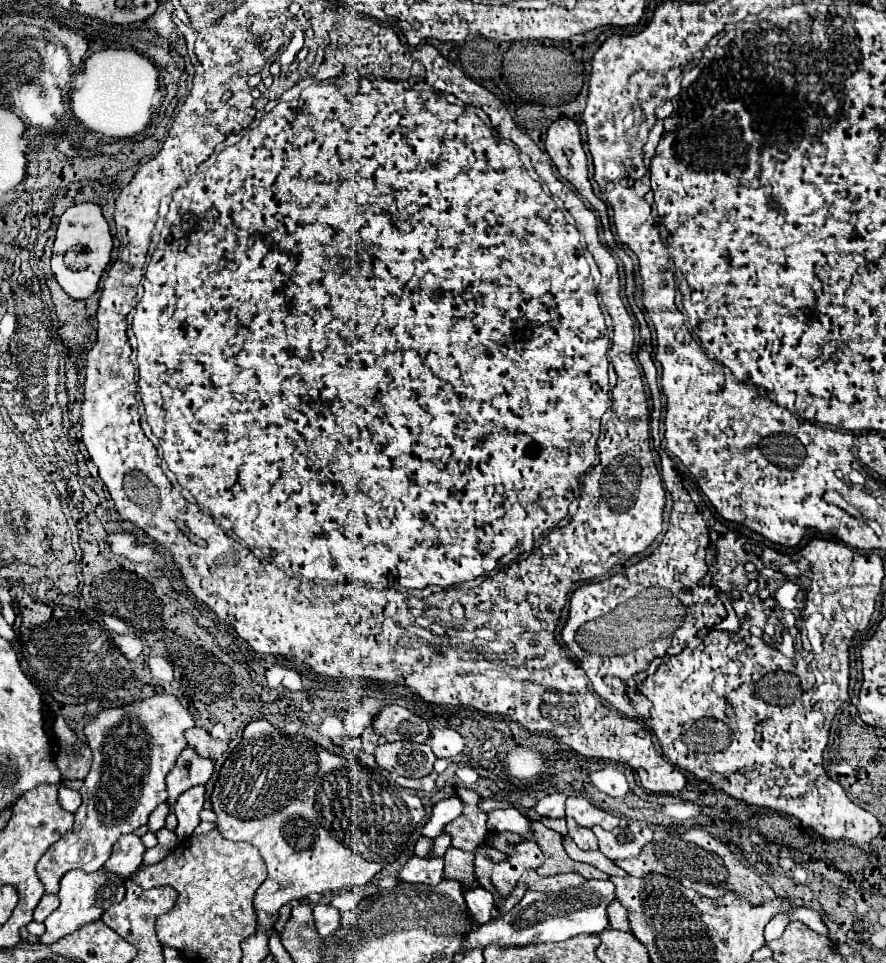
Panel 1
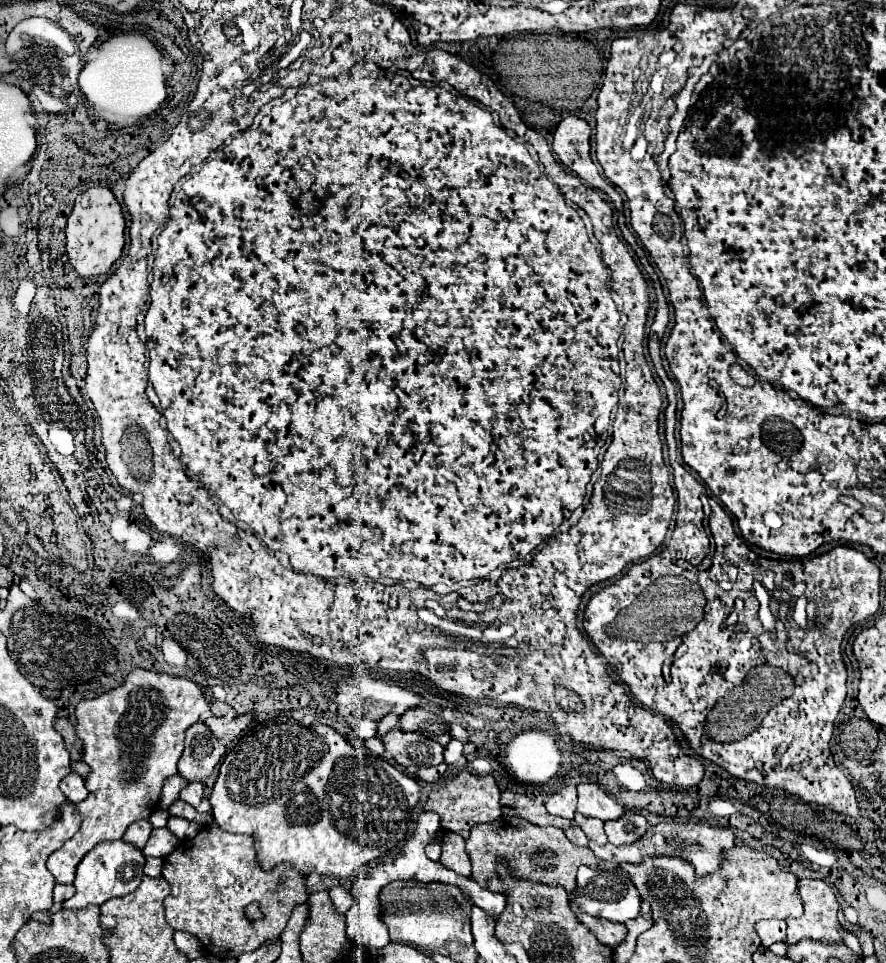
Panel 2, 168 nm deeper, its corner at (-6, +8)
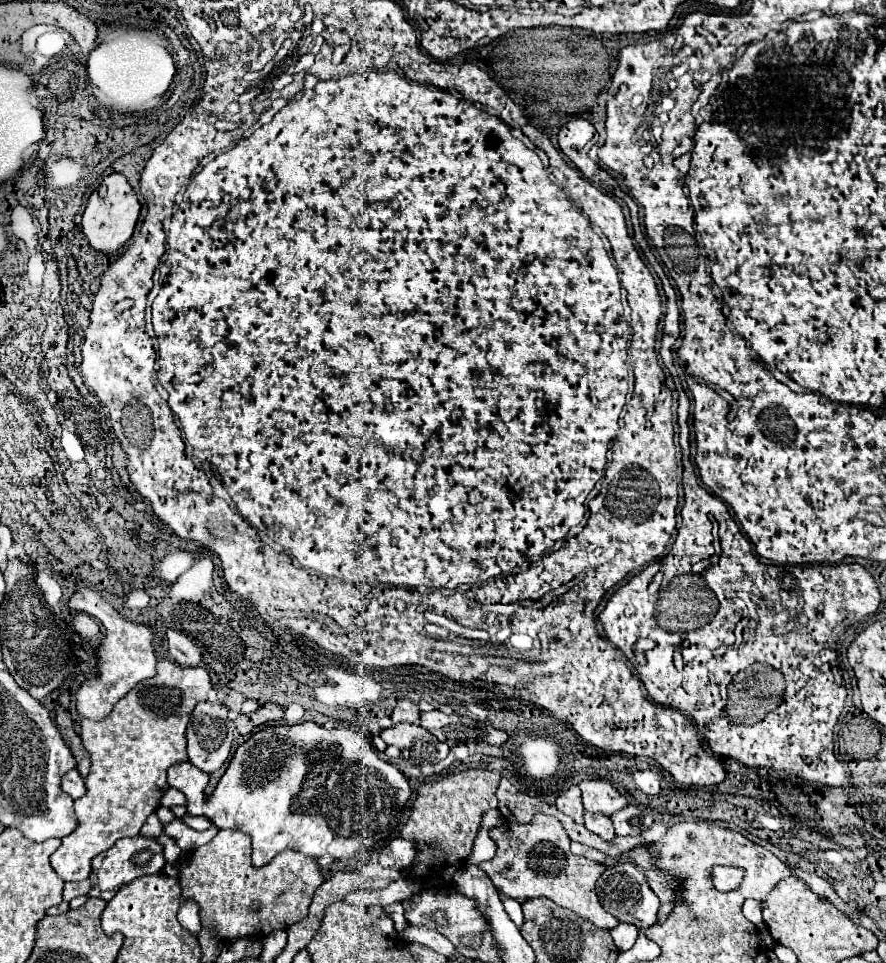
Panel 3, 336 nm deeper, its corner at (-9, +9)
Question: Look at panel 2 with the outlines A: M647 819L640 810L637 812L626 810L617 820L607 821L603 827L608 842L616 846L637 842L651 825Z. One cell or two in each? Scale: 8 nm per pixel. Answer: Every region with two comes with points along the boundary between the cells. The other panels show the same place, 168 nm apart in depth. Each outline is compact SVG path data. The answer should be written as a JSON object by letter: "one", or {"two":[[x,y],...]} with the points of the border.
{"A":"one"}

